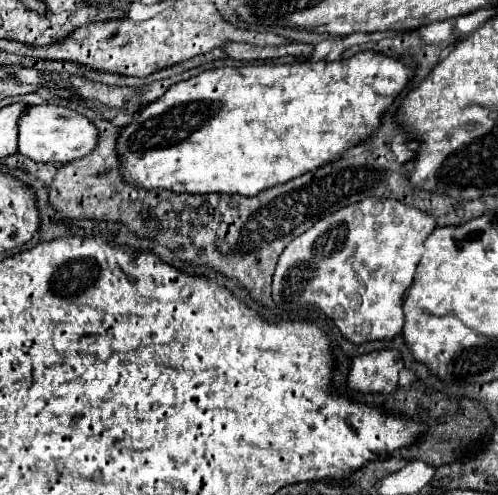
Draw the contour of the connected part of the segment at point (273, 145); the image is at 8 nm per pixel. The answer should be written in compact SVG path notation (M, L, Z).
M361 51L355 53L349 59L341 61L295 61L295 63L261 63L261 65L243 65L243 67L219 67L211 71L203 71L197 77L191 77L187 81L177 83L175 87L169 87L163 97L159 97L155 103L149 103L143 107L137 117L123 127L119 139L117 139L117 155L121 159L121 169L125 173L125 179L135 185L143 185L145 189L171 189L175 193L241 193L241 195L255 195L263 189L281 185L285 181L291 181L303 173L309 173L339 155L343 155L347 149L367 141L371 135L375 135L381 127L383 113L393 105L395 97L405 89L409 79L415 75L413 65L405 65L399 59L375 53L375 51Z

